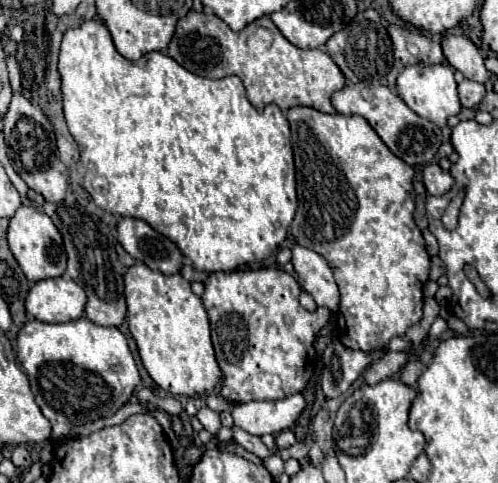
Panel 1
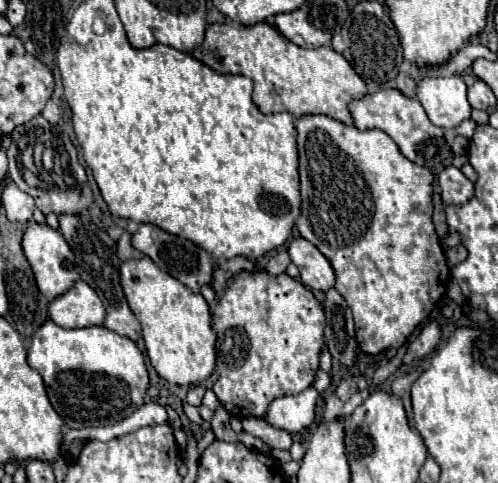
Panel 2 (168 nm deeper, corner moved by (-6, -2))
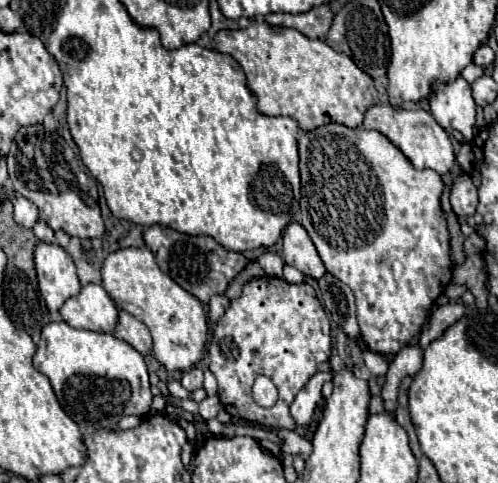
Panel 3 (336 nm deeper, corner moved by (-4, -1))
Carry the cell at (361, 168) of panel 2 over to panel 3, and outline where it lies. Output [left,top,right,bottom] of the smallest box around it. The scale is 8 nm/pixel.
[298,124,452,354]

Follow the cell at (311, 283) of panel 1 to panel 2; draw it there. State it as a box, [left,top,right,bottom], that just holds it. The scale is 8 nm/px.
[288,237,336,291]

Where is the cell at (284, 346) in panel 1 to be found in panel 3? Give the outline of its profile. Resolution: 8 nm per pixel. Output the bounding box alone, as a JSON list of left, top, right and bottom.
[208,276,330,430]

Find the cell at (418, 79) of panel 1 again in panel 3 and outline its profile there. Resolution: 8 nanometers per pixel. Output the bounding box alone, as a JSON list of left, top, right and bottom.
[428,76,476,142]

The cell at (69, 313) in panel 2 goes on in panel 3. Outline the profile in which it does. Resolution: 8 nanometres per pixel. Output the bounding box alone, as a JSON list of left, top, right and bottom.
[60,284,118,332]

